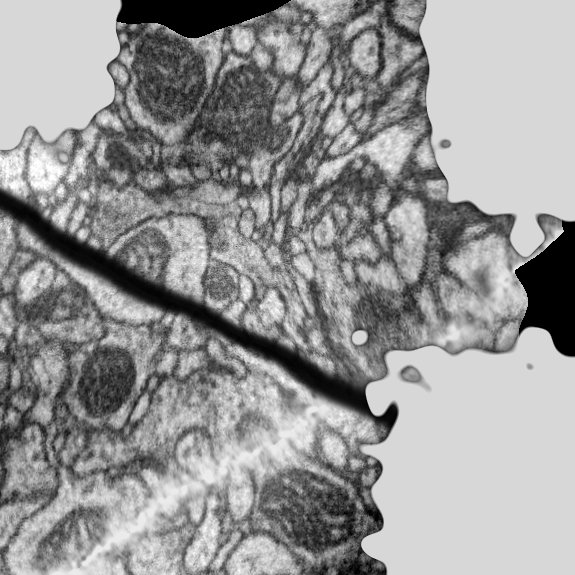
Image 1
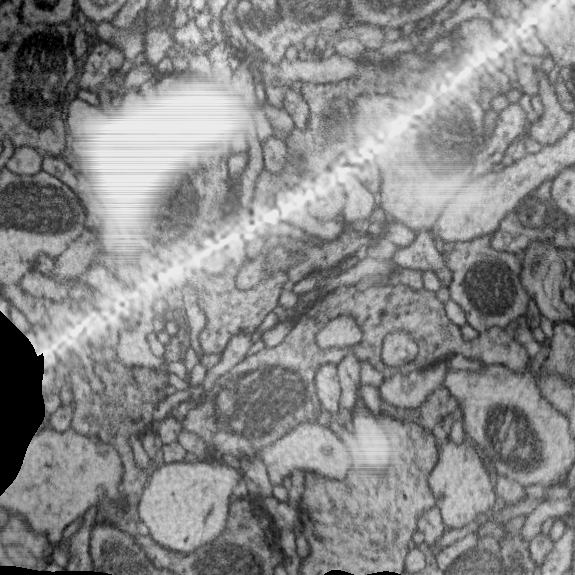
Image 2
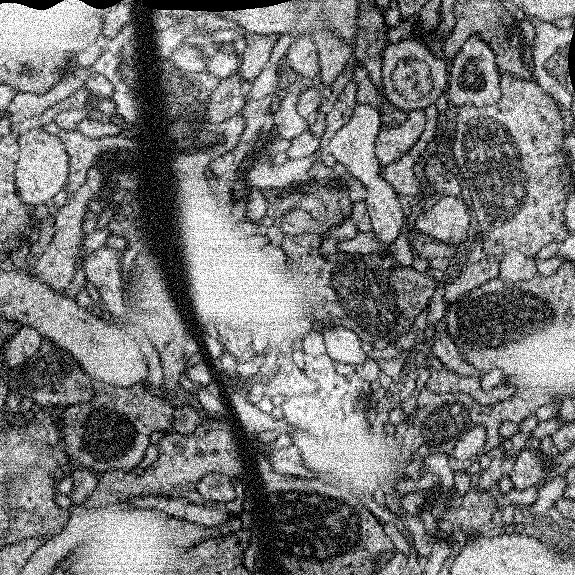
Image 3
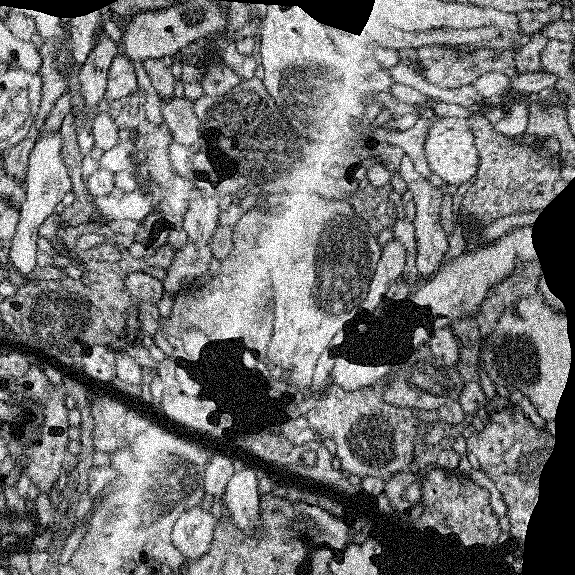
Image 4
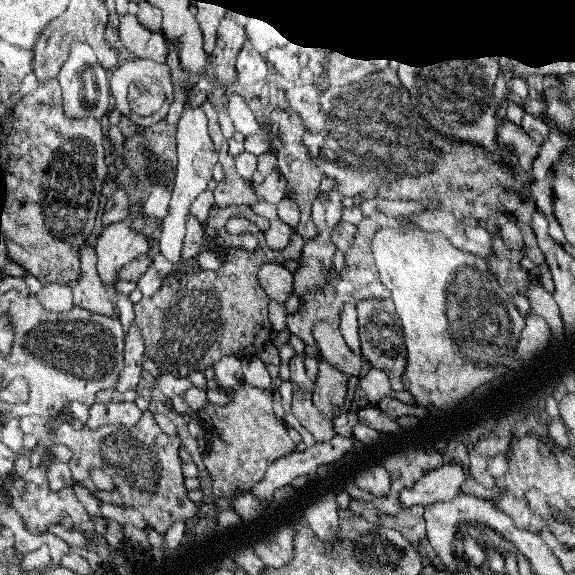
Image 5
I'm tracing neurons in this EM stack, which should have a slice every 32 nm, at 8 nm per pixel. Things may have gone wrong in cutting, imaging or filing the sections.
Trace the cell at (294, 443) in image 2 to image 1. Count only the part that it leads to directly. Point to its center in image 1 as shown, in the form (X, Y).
(257, 557)

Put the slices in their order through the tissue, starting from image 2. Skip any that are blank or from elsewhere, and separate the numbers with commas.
2, 1, 3, 4, 5

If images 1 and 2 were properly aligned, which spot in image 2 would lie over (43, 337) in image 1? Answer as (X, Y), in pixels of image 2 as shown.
(553, 244)

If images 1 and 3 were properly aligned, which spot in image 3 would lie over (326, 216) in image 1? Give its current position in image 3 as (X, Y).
(298, 211)

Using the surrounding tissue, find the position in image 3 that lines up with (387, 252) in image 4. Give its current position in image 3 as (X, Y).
(112, 259)

